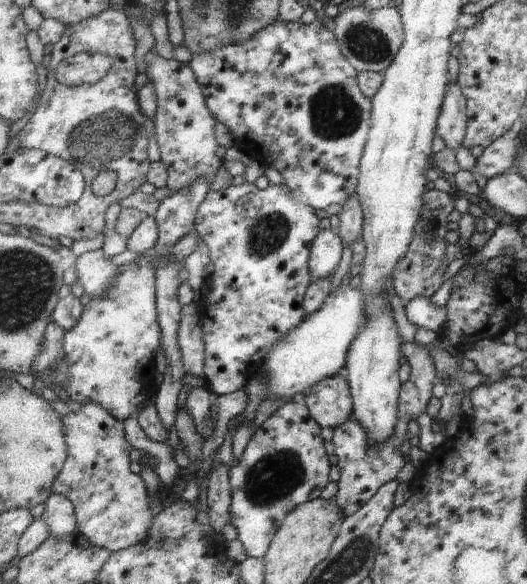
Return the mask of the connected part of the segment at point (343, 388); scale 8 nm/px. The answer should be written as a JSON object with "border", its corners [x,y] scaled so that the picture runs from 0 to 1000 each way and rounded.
{"border":[[[657,640],[628,646],[617,651],[609,661],[628,661],[639,671],[639,682],[632,690],[613,690],[600,687],[600,668],[592,664],[579,671],[573,685],[584,695],[592,717],[605,724],[609,733],[647,733],[647,728],[658,726],[666,719],[672,692],[668,683],[668,668],[658,652]]]}

